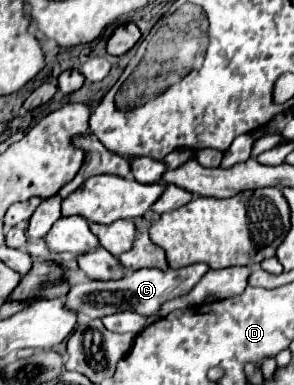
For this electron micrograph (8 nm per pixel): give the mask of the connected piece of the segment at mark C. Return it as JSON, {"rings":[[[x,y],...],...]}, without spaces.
{"rings":[[[191,264],[185,268],[161,272],[159,268],[141,268],[135,272],[127,272],[119,280],[89,280],[83,284],[71,286],[71,290],[65,296],[65,306],[69,310],[75,310],[77,314],[89,316],[89,318],[103,318],[107,314],[115,314],[119,310],[133,310],[141,316],[153,316],[161,310],[161,306],[173,298],[185,296],[191,292],[191,288],[209,272],[207,264]]]}

